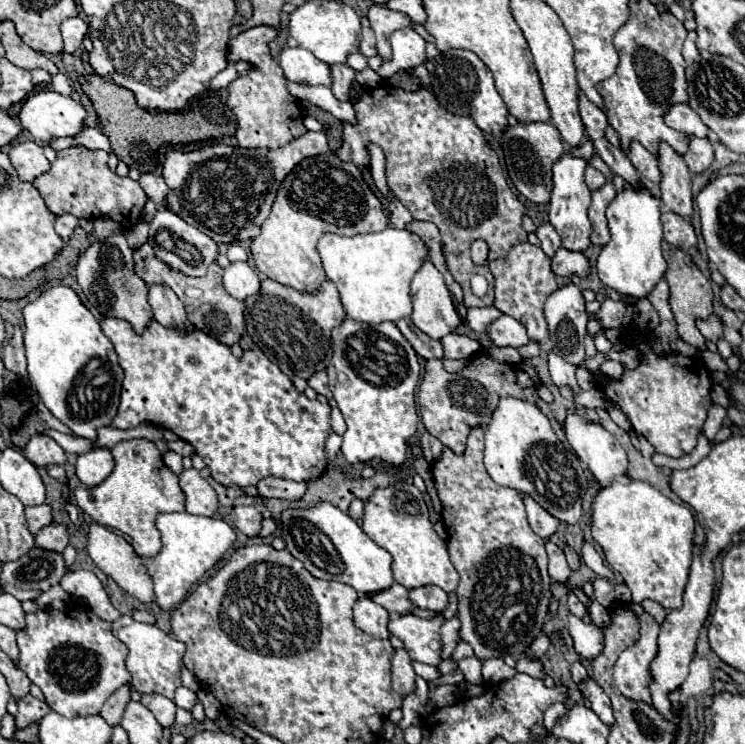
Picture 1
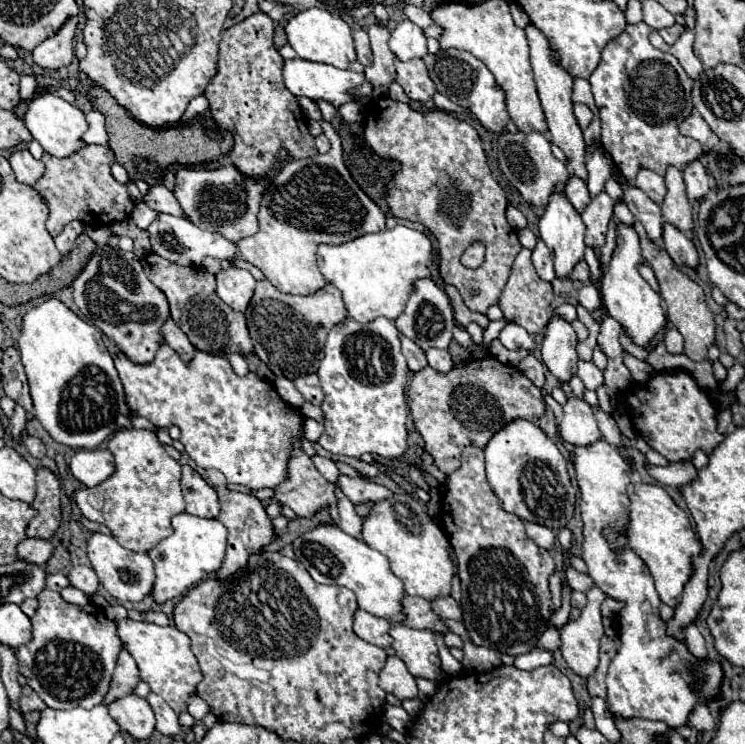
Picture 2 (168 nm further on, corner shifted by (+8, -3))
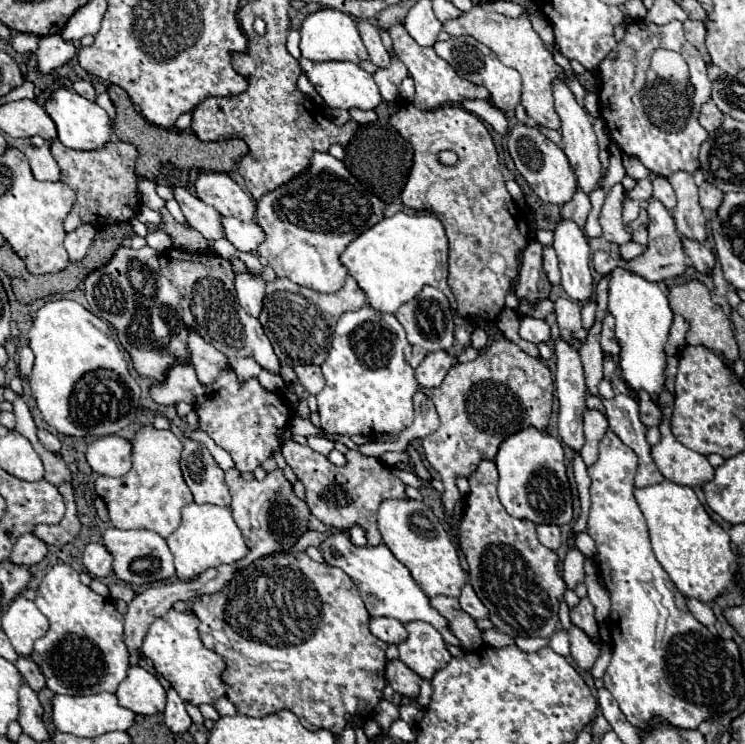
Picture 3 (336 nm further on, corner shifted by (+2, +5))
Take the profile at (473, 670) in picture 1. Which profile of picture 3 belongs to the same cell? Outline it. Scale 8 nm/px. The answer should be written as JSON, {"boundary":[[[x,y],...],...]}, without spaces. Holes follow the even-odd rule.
{"boundary":[[[340,530],[340,532],[330,534],[318,548],[320,548],[322,558],[328,566],[342,568],[358,584],[362,600],[364,600],[366,610],[370,612],[370,616],[390,616],[390,618],[400,620],[402,624],[408,624],[412,620],[430,622],[444,636],[444,642],[460,646],[458,638],[448,630],[446,620],[428,604],[428,598],[422,592],[422,588],[414,582],[408,568],[394,558],[394,554],[390,552],[390,548],[386,544],[354,546],[350,542],[348,532]]]}

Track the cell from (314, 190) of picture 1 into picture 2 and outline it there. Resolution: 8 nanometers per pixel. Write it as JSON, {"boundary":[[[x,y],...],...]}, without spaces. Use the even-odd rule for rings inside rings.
{"boundary":[[[334,146],[326,154],[318,154],[314,158],[302,158],[302,160],[290,160],[276,178],[268,184],[258,212],[258,232],[254,236],[248,236],[238,242],[238,254],[260,268],[268,282],[272,282],[280,292],[286,294],[314,294],[316,290],[326,286],[324,276],[320,274],[316,266],[316,250],[320,244],[336,246],[344,244],[348,240],[354,240],[358,236],[364,236],[368,232],[380,232],[386,228],[384,224],[384,212],[360,190],[360,186],[352,180],[344,160],[342,160],[342,148]]]}

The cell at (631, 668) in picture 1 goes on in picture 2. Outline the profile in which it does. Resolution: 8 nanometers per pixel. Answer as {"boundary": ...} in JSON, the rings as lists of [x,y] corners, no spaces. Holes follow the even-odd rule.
{"boundary":[[[598,440],[596,444],[588,446],[576,446],[576,480],[580,488],[580,510],[582,510],[582,560],[588,564],[588,574],[594,580],[594,584],[604,592],[604,594],[614,594],[618,602],[624,604],[624,608],[616,616],[616,626],[618,626],[618,638],[620,638],[620,650],[610,662],[608,676],[606,676],[606,704],[608,710],[616,718],[648,718],[648,720],[660,720],[666,722],[670,728],[680,728],[688,724],[688,716],[694,710],[696,704],[708,704],[710,700],[716,700],[720,696],[720,686],[724,680],[724,672],[720,662],[708,660],[708,658],[698,658],[694,656],[684,640],[676,640],[666,632],[666,622],[660,618],[658,608],[660,608],[660,598],[654,588],[654,580],[650,576],[648,566],[632,552],[630,548],[624,550],[612,550],[604,530],[614,530],[624,534],[628,530],[628,496],[626,496],[626,486],[630,484],[632,476],[632,464],[618,452],[618,448],[612,448],[608,442]]]}

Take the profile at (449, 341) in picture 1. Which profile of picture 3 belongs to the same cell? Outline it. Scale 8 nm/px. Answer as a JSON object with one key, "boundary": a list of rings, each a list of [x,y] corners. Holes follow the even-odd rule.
{"boundary":[[[446,350],[430,352],[422,364],[416,368],[416,380],[424,388],[436,388],[444,382],[444,376],[452,366],[456,366],[456,356],[450,356]]]}

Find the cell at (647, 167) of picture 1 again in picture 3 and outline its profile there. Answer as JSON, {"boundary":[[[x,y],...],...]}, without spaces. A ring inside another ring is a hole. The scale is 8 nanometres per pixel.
{"boundary":[[[656,176],[656,178],[652,178],[652,188],[654,188],[652,196],[658,198],[668,210],[672,210],[676,204],[676,194],[674,194],[670,182],[664,176]]]}

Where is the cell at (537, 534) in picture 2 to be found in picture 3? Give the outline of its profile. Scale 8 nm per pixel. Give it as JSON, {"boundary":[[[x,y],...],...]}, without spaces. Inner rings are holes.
{"boundary":[[[540,524],[540,526],[538,526],[538,540],[540,540],[546,548],[558,550],[560,544],[562,544],[560,528],[554,526],[554,524]]]}

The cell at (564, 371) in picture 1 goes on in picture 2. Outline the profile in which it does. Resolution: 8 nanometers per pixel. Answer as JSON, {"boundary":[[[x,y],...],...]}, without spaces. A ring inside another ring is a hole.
{"boundary":[[[560,384],[560,388],[568,394],[568,402],[564,404],[564,418],[560,424],[560,434],[566,442],[572,442],[576,446],[594,444],[600,440],[600,428],[596,424],[596,418],[590,410],[590,406],[582,400],[578,400],[568,384]]]}

